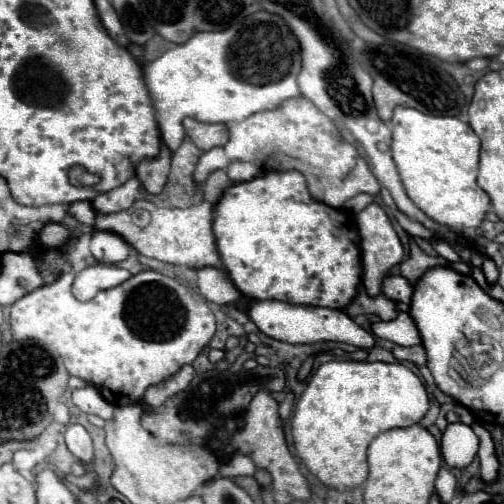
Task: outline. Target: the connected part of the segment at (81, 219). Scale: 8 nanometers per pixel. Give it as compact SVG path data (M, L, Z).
M73 202L73 204L71 204L71 216L75 216L79 224L89 226L91 220L93 220L91 202Z

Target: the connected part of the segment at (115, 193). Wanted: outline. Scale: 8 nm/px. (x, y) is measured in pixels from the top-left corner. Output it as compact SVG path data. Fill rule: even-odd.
M131 176L125 184L121 184L119 188L111 190L111 192L103 192L93 200L93 208L97 212L103 214L111 214L111 212L119 212L119 210L127 210L133 202L135 202L135 194L139 192L139 180L137 176Z

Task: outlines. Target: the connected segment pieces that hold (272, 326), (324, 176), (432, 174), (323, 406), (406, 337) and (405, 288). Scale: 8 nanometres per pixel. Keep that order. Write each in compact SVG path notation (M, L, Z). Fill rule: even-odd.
M251 300L249 306L241 308L247 312L247 316L257 324L257 328L277 340L291 342L291 344L313 344L313 342L345 342L359 348L371 348L375 344L373 338L369 338L369 332L361 326L357 326L345 312L331 310L331 308L319 308L319 306L295 306L289 302L279 300Z
M307 98L285 100L275 112L257 112L247 120L227 122L225 128L229 138L223 150L233 162L226 169L232 183L251 180L264 168L277 172L296 170L305 176L309 192L316 200L327 188L343 184L359 156L357 150L341 138L335 124Z
M397 106L395 114L391 118L392 131L389 144L379 142L377 148L381 152L391 152L391 158L395 160L395 166L399 170L401 182L405 186L407 196L437 224L453 228L455 232L467 232L467 230L475 230L479 228L479 224L483 222L487 208L489 208L489 196L477 186L477 166L479 166L479 136L473 132L473 128L465 122L461 122L455 116L431 116L431 114L423 114L415 108L407 108L407 106Z
M339 361L321 364L301 394L291 420L295 448L303 464L325 486L357 488L367 478L367 448L379 432L417 424L429 410L421 380L399 361Z
M400 312L399 316L391 322L377 322L371 326L371 330L375 336L391 340L399 346L409 347L421 344L419 330L407 312Z
M389 276L383 282L383 294L393 302L411 303L413 288L403 276Z

